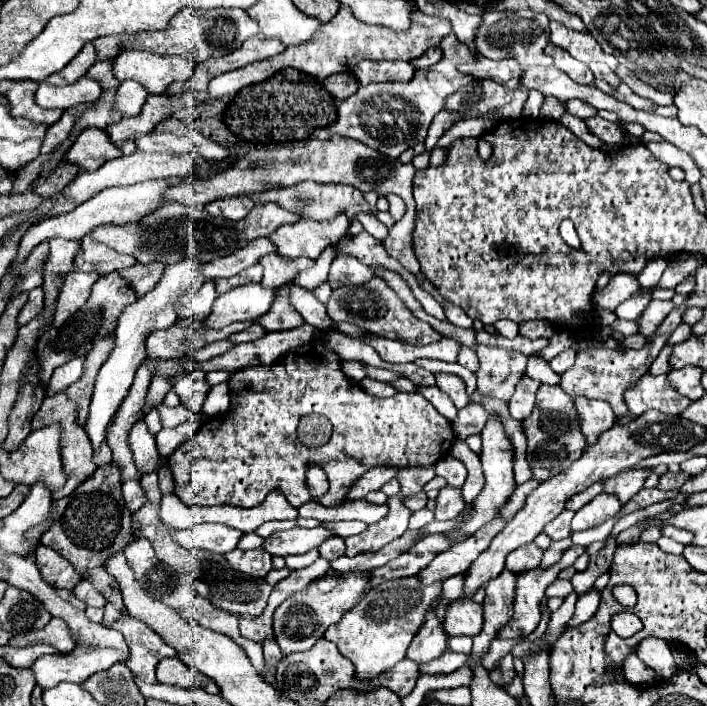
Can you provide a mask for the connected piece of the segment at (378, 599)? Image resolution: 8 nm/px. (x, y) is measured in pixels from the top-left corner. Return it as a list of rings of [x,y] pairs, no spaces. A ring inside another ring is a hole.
[[[415,576],[383,582],[377,588],[371,588],[355,608],[343,614],[337,624],[329,626],[325,638],[333,642],[345,658],[353,662],[357,680],[369,682],[405,658],[409,642],[417,634],[419,626],[425,620],[427,608],[433,604],[439,592],[441,582],[423,586],[417,582]]]

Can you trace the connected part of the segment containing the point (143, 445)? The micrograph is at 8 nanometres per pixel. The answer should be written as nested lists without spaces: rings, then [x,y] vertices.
[[[141,420],[129,432],[129,448],[135,456],[135,464],[141,474],[149,474],[157,470],[159,452],[155,446],[155,436],[147,430],[147,424]]]

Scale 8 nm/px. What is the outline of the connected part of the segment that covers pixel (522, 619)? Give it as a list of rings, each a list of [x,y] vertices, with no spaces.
[[[572,545],[559,564],[549,568],[535,568],[533,572],[517,572],[517,588],[513,602],[513,618],[499,630],[499,638],[519,638],[533,632],[541,620],[539,604],[545,596],[545,588],[557,578],[557,574],[575,562],[583,552],[583,546]]]

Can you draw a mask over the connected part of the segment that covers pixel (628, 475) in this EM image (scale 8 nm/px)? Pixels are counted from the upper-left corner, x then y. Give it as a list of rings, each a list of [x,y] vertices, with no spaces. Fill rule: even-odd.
[[[661,464],[661,466],[651,468],[651,470],[629,470],[629,472],[621,472],[621,474],[613,476],[613,478],[605,480],[603,482],[603,490],[607,494],[615,494],[621,500],[621,504],[627,504],[643,488],[643,482],[649,476],[649,472],[665,474],[667,466]]]

